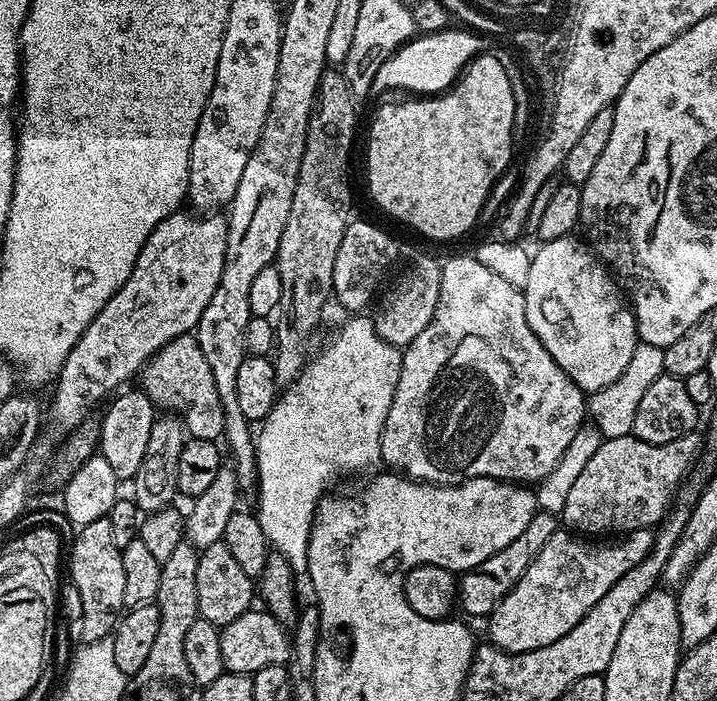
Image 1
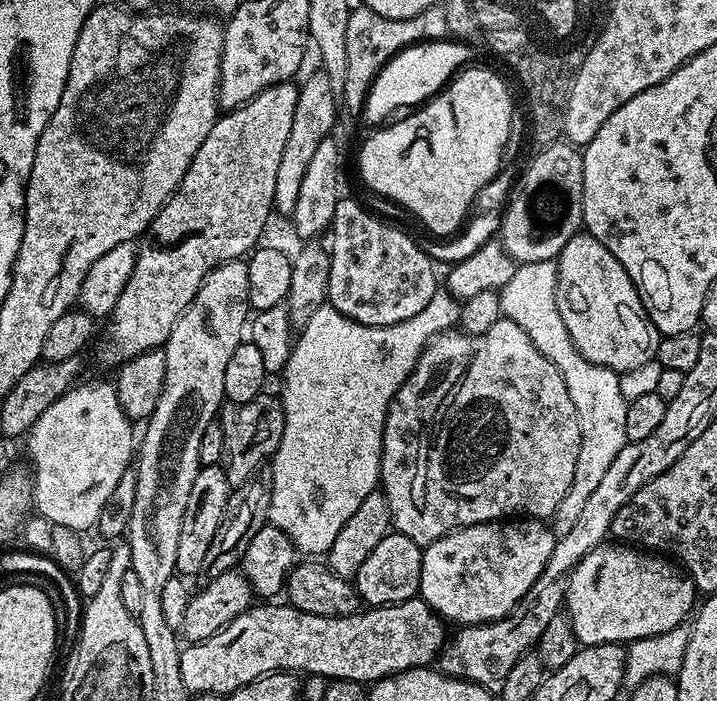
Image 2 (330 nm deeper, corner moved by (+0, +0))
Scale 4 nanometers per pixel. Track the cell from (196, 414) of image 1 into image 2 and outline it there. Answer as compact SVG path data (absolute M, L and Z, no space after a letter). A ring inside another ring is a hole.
M261 394L250 398L250 402L234 404L225 403L218 413L224 439L224 459L222 467L228 479L229 489L241 488L249 483L260 467L271 461L272 455L282 442L284 429L284 405L269 394Z

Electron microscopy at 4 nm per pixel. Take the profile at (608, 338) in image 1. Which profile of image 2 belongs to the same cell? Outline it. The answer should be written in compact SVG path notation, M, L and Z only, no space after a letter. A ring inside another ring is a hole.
M577 232L556 257L558 314L570 330L574 346L590 362L621 373L656 359L660 332L644 309L638 290L622 262L587 232Z

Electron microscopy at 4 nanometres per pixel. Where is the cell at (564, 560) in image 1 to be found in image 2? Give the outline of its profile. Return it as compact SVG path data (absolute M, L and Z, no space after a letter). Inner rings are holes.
M605 542L590 550L569 576L566 611L581 645L627 645L685 623L697 607L696 596L696 583L671 559L624 542Z

